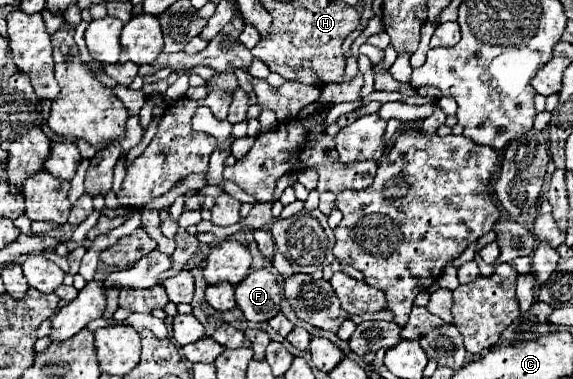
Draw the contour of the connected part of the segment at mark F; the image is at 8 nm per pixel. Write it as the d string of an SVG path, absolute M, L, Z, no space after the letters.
M267 269L253 271L235 287L235 299L247 321L267 321L275 317L279 313L277 277Z

